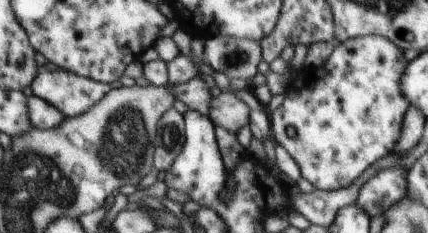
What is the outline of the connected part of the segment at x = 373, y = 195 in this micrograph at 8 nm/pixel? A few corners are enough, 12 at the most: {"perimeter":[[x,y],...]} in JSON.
{"perimeter":[[401,167],[360,189],[356,205],[376,217],[406,194]]}

